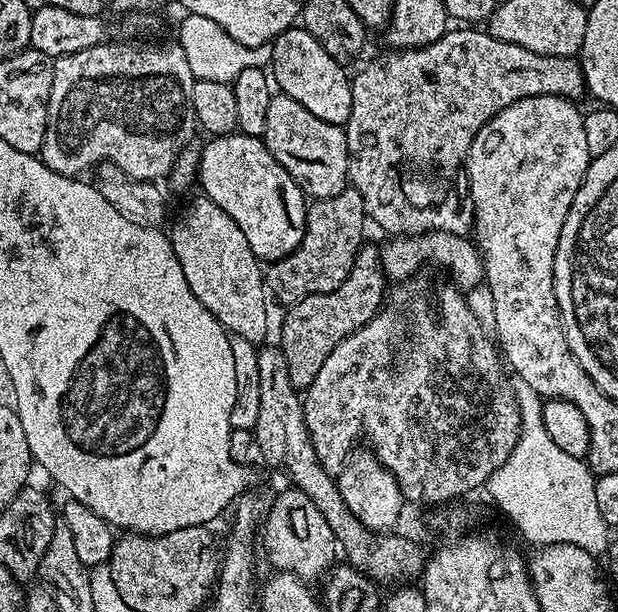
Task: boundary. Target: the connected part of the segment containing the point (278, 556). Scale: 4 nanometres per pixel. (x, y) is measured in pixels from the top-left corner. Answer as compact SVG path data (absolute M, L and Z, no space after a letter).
M297 489L279 492L275 496L272 508L268 511L268 520L262 523L262 543L270 562L277 572L291 571L293 575L305 581L313 581L324 575L338 557L336 535L331 531L326 518L307 497L307 493Z

